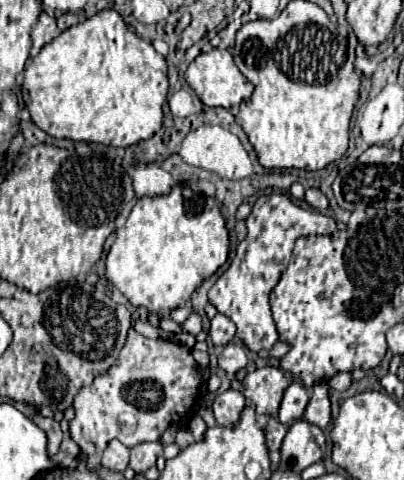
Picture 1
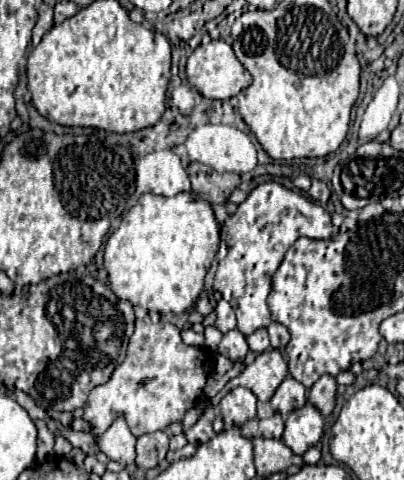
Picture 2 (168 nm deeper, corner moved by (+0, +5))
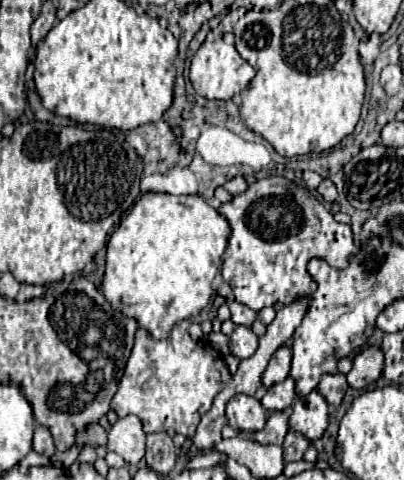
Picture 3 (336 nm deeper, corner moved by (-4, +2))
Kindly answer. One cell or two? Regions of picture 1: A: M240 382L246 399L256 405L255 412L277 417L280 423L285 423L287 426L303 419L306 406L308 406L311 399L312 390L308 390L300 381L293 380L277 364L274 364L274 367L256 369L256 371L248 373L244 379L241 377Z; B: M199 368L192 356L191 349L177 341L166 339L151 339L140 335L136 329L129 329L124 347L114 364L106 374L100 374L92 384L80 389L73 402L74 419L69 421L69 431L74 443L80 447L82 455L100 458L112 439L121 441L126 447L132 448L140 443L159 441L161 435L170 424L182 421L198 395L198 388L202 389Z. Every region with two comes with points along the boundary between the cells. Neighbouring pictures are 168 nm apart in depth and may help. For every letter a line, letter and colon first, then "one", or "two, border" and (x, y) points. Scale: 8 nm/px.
A: two, border (293, 380), (283, 391), (277, 416)
B: one

